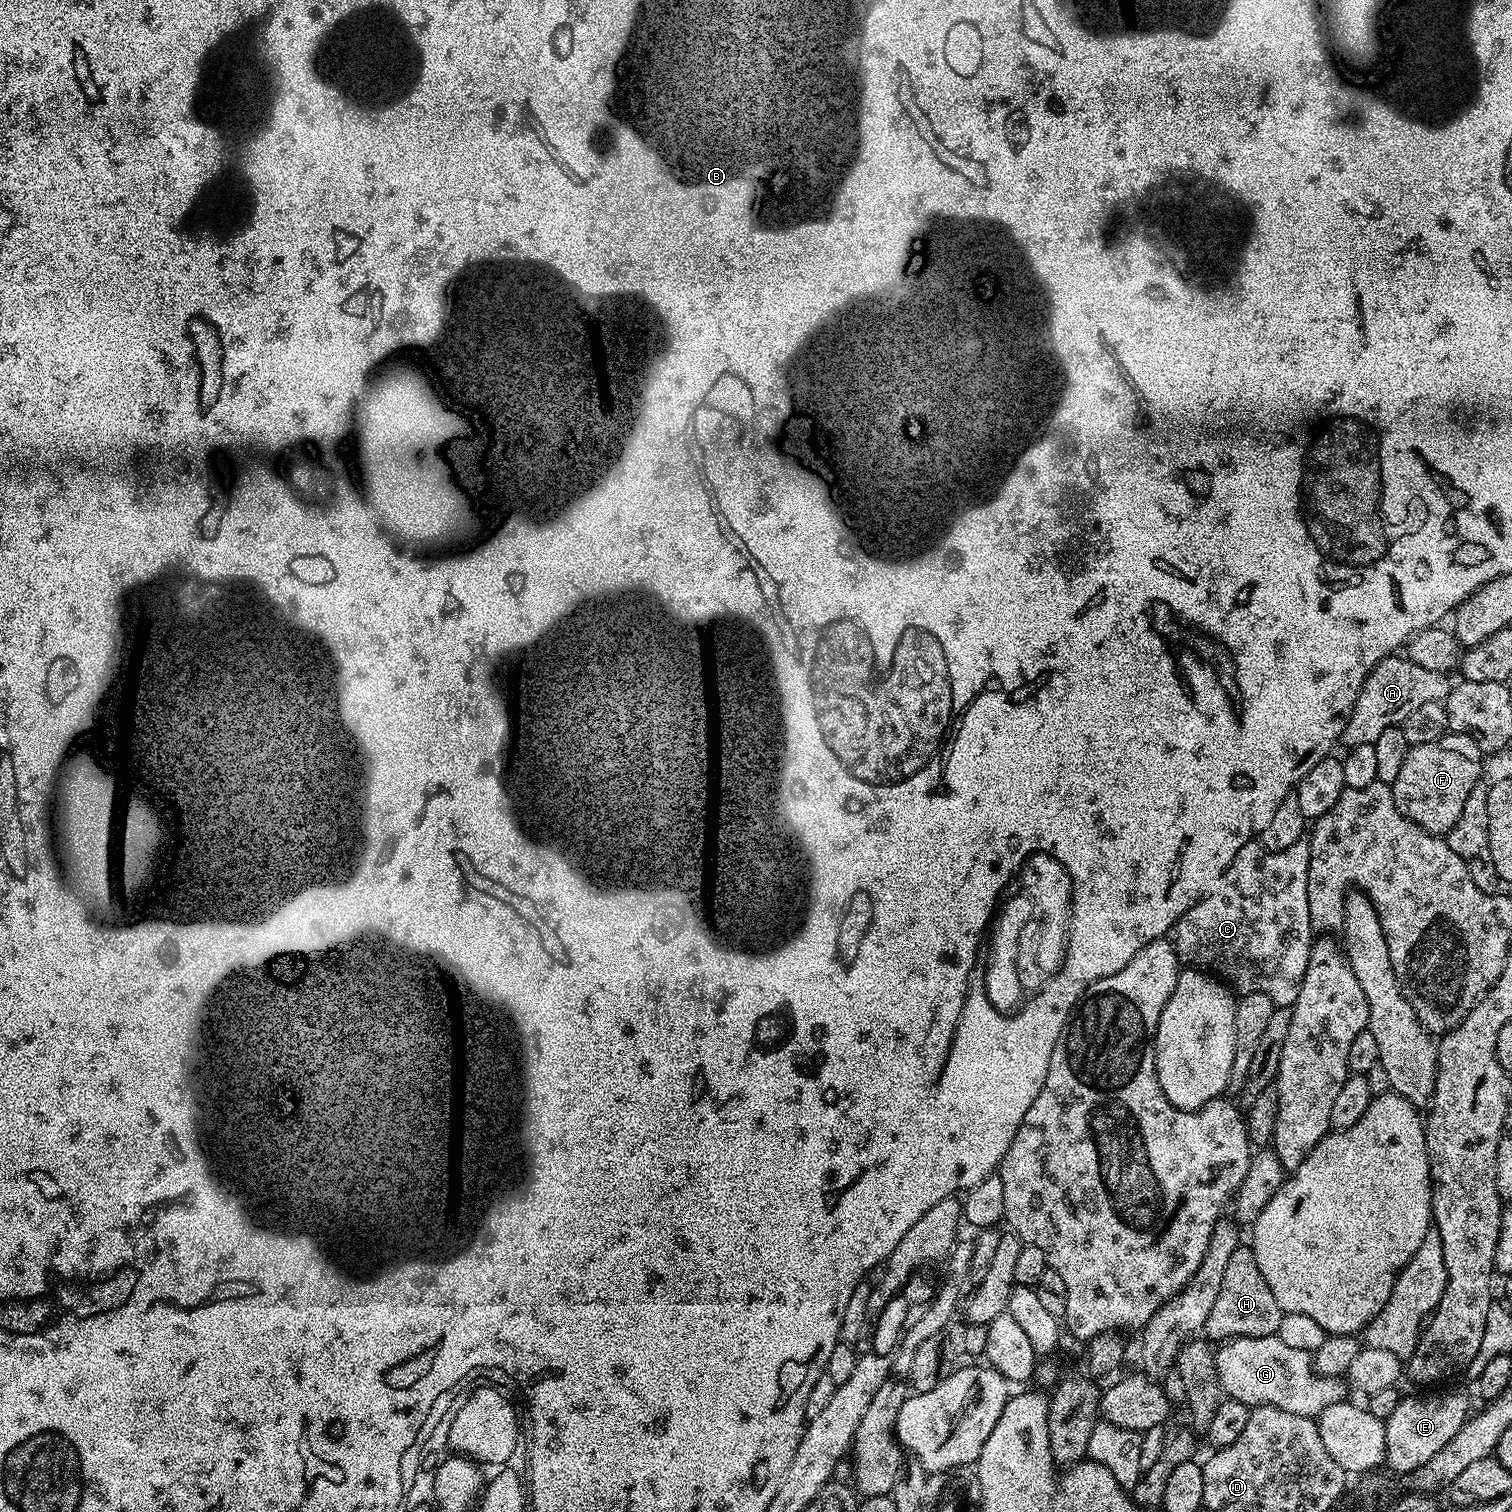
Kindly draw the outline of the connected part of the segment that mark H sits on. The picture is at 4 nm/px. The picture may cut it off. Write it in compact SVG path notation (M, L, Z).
M1251 1247L1236 1248L1230 1258L1230 1266L1226 1266L1226 1274L1222 1274L1222 1287L1218 1290L1218 1298L1214 1301L1214 1307L1210 1309L1210 1318L1206 1318L1204 1332L1207 1339L1212 1342L1227 1342L1243 1336L1246 1338L1274 1336L1280 1325L1281 1315L1278 1302L1274 1302L1274 1294L1270 1294L1270 1286L1266 1286L1266 1278L1262 1278L1262 1270L1258 1270Z

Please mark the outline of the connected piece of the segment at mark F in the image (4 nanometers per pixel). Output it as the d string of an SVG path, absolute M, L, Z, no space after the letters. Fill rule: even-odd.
M1452 734L1446 742L1411 745L1398 778L1394 778L1391 784L1398 810L1410 818L1410 822L1422 826L1422 830L1435 836L1444 836L1462 815L1462 806L1466 806L1470 790L1481 783L1480 759L1480 747L1469 736Z

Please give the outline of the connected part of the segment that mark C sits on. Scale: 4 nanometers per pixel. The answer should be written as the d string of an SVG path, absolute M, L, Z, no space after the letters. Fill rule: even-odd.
M1307 839L1294 842L1294 846L1277 852L1268 852L1259 842L1242 846L1242 850L1234 854L1234 862L1230 862L1219 884L1180 916L1174 929L1176 955L1185 965L1215 974L1237 993L1266 994L1266 998L1270 998L1277 1008L1291 1008L1298 998L1314 943L1308 901L1309 870L1310 846Z

